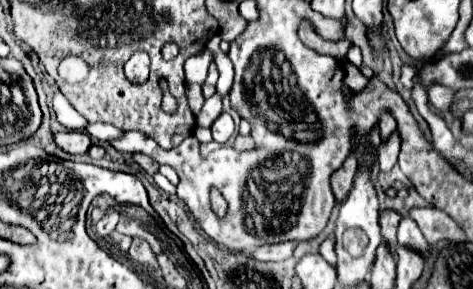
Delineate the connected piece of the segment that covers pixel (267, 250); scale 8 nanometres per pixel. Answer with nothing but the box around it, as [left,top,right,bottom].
[252,242,294,262]

